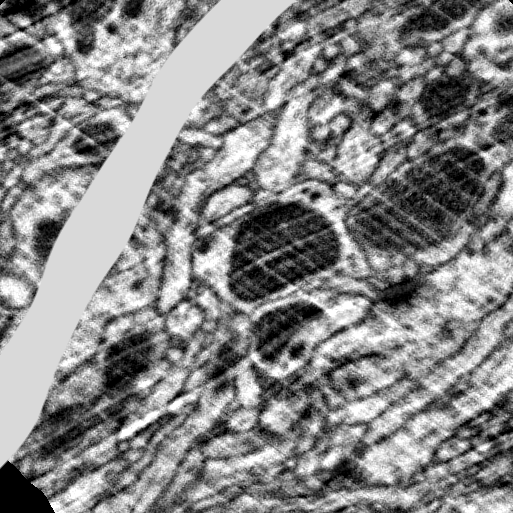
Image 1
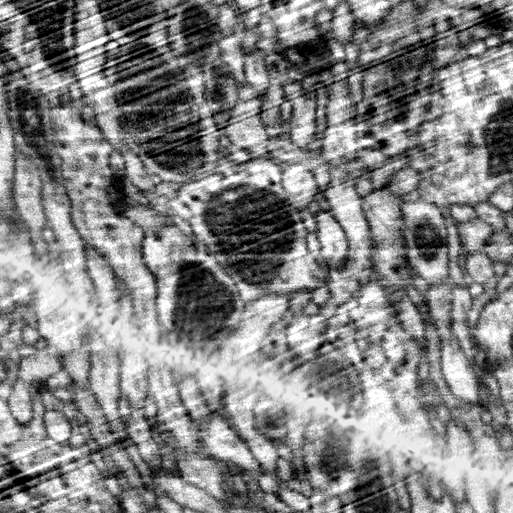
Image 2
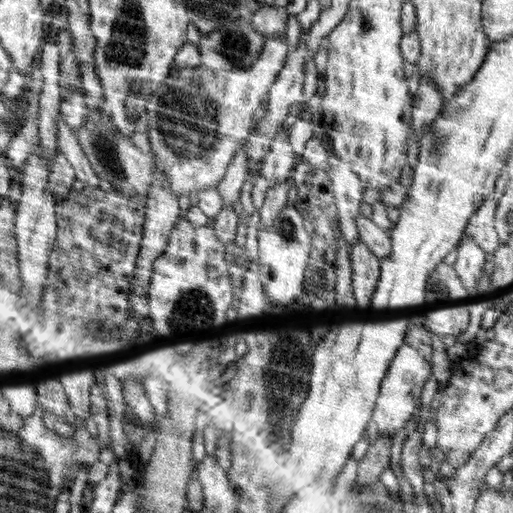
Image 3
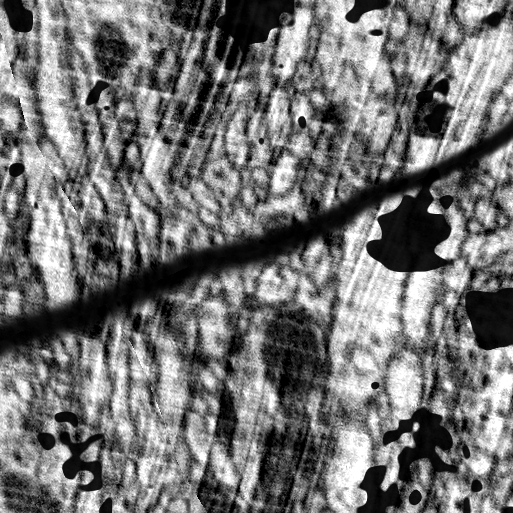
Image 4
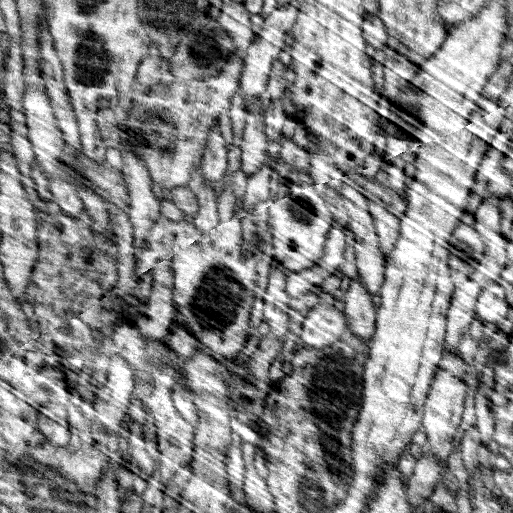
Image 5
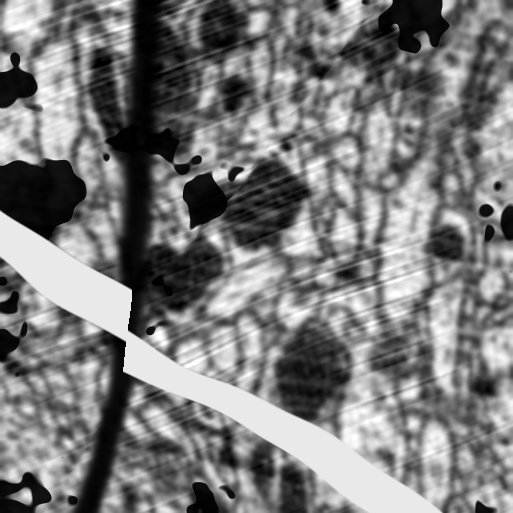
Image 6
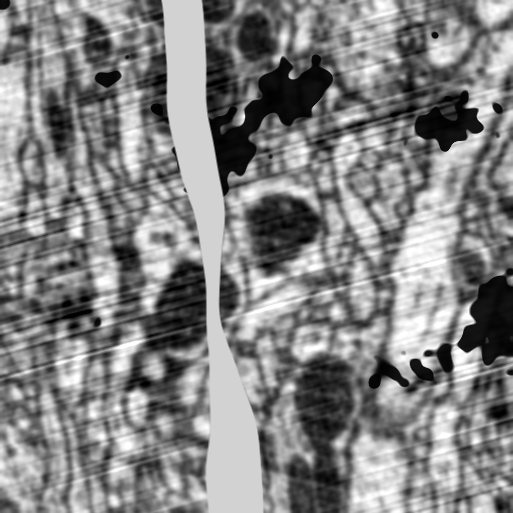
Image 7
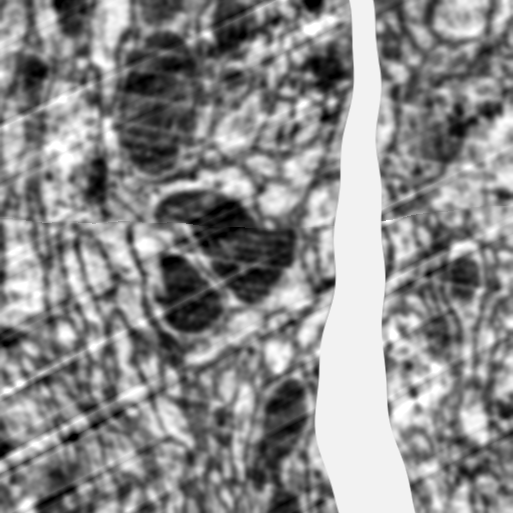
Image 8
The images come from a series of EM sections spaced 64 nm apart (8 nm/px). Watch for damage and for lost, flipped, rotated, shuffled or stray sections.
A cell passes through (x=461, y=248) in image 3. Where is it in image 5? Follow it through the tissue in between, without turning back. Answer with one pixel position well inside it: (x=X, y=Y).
(x=462, y=312)

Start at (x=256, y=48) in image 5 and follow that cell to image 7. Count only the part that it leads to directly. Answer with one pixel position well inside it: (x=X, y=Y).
(x=305, y=19)

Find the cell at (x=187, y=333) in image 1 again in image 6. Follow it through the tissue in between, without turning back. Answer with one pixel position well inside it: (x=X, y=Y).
(x=297, y=307)

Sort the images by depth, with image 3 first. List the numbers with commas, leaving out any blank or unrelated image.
3, 5, 4, 7, 6, 2, 8, 1

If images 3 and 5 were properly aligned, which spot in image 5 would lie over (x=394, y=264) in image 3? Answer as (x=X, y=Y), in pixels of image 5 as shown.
(x=414, y=223)

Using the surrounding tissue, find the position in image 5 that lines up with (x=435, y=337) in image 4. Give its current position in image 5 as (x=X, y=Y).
(x=472, y=367)

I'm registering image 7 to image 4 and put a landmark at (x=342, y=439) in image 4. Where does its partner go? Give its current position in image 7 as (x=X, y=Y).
(x=370, y=472)

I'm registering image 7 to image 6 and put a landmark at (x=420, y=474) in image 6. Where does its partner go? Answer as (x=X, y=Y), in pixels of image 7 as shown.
(x=428, y=500)

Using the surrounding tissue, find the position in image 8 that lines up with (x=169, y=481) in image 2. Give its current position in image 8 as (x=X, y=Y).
(x=125, y=454)

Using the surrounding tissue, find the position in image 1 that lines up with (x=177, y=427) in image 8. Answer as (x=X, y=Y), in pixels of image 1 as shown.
(x=212, y=448)

